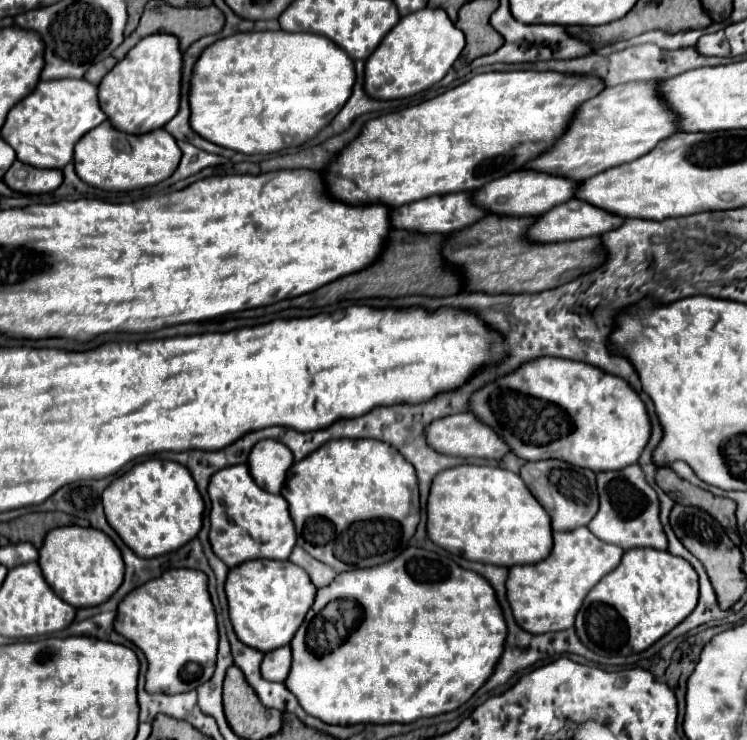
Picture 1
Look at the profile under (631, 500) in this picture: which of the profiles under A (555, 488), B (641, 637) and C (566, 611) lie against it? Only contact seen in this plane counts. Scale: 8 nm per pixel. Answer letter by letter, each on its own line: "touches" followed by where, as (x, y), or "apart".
A: touches (598, 499)
B: touches (646, 546)
C: touches (605, 541)

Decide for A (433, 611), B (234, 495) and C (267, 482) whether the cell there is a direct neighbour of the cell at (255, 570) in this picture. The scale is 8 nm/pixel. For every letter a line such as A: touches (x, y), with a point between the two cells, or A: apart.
A: touches (304, 617)
B: touches (257, 559)
C: apart

